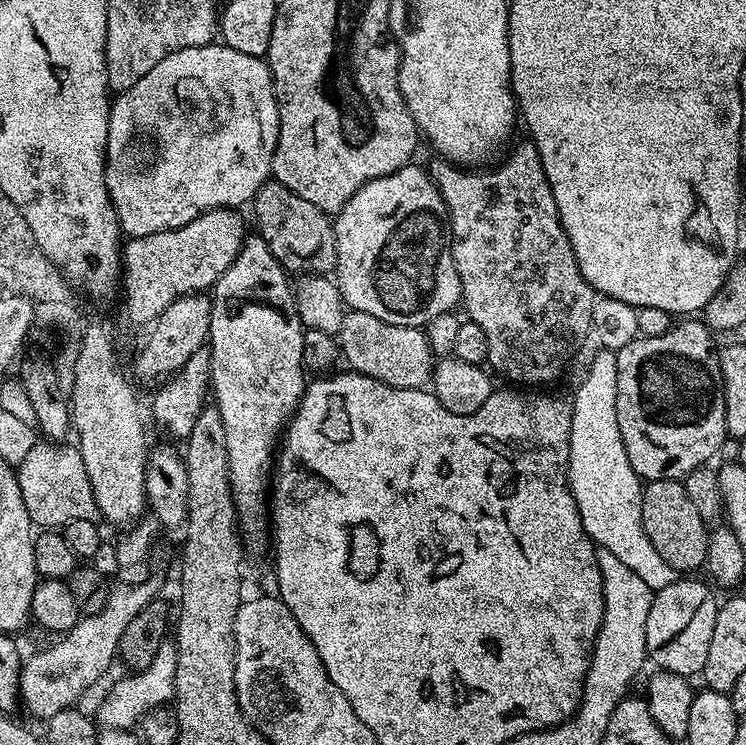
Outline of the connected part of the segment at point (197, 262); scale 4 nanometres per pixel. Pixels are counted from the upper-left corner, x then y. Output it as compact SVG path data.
M209 208L198 218L177 228L167 228L149 236L131 237L122 248L122 292L124 288L124 312L129 322L151 325L158 314L170 306L170 302L182 296L207 293L218 282L218 278L222 278L244 244L246 229L240 214L235 208Z

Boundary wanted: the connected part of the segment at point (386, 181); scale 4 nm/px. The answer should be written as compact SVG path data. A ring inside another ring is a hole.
M410 162L406 167L394 170L394 174L386 174L382 178L374 178L370 182L366 182L366 186L358 189L350 198L350 202L346 202L346 206L342 206L339 212L335 213L332 229L336 235L334 279L336 285L340 287L340 297L349 309L365 311L366 314L372 314L383 322L392 323L394 326L423 329L434 318L438 318L443 312L453 311L461 303L460 279L452 257L452 229L448 222L448 207L438 186L432 181L431 175L425 169L423 172L416 162Z

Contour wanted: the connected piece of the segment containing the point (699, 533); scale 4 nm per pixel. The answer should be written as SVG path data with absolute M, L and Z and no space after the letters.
M650 480L644 484L642 498L642 526L646 530L646 538L662 554L665 562L678 574L692 574L695 568L703 569L706 564L706 546L708 545L709 525L705 524L702 514L698 514L698 506L690 502L690 494L686 494L683 483L678 480Z

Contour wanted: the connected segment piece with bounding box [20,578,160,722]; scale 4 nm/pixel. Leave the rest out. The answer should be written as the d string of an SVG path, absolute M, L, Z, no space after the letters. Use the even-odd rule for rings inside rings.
M149 578L140 584L117 583L109 587L106 604L93 616L81 616L70 631L63 633L49 648L36 652L23 661L20 669L20 704L41 722L51 720L54 714L73 707L88 689L95 689L104 671L117 659L120 639L126 626L142 606L157 599L160 584Z

